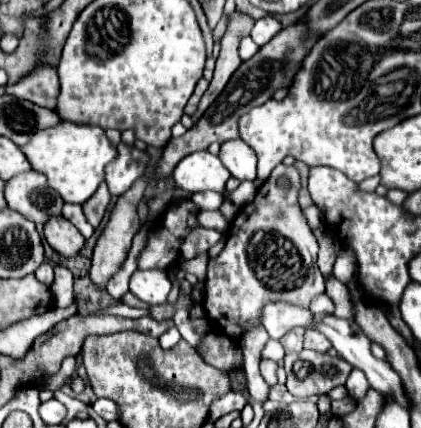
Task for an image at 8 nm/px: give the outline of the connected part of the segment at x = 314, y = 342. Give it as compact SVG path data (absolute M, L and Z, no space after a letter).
M306 330L304 334L304 348L310 348L310 350L316 350L316 352L328 352L332 344L324 338L324 334L316 332L316 330Z

